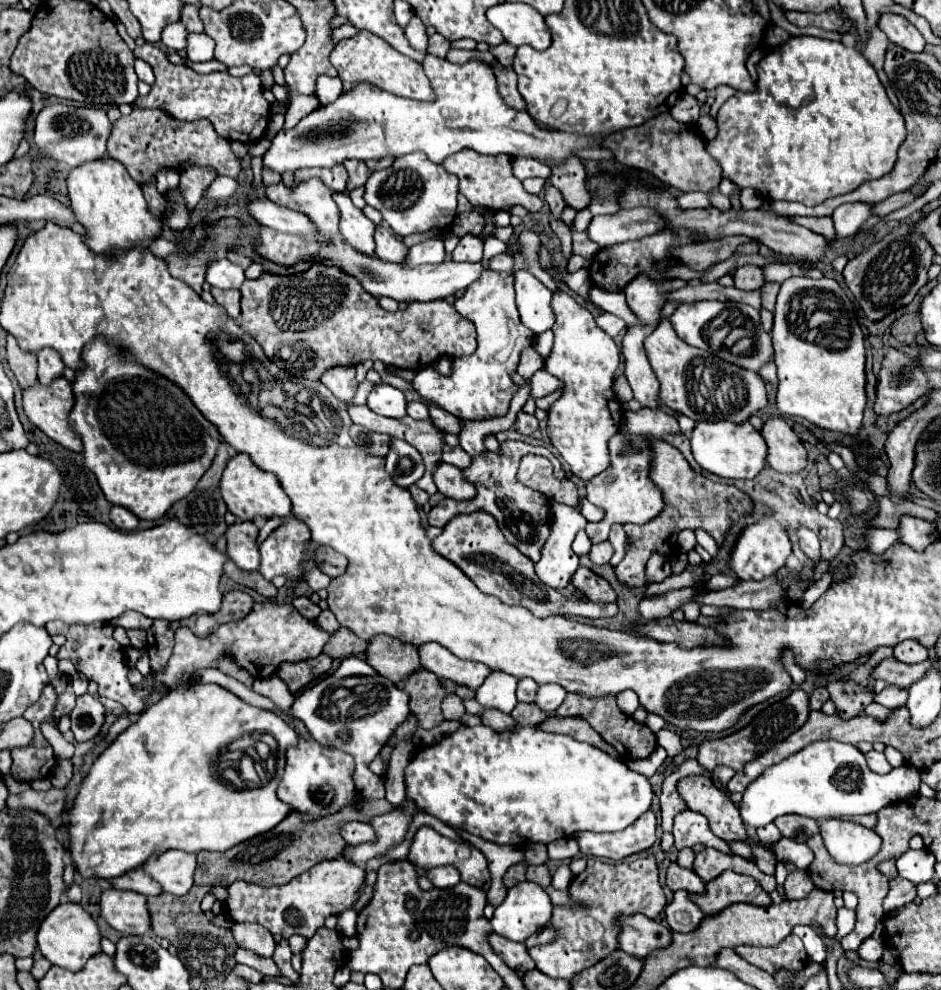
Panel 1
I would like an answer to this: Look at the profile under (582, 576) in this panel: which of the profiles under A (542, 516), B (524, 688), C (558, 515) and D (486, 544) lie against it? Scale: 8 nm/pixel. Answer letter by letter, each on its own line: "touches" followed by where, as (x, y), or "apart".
A: apart
B: apart
C: touches (572, 576)
D: touches (598, 601)

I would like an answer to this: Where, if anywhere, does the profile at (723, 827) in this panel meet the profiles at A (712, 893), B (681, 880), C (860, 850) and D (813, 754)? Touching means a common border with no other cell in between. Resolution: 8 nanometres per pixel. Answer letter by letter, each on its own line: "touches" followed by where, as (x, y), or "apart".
A: apart
B: apart
C: apart
D: touches (740, 816)

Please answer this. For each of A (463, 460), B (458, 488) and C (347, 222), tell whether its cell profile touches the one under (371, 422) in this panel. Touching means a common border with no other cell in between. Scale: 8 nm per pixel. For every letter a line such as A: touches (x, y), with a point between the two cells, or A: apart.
A: touches (441, 452)
B: touches (432, 475)
C: apart

